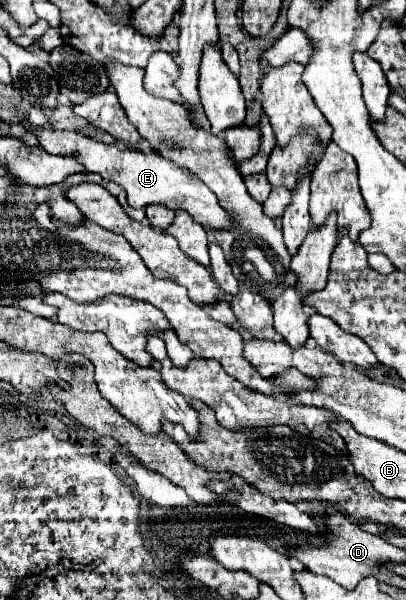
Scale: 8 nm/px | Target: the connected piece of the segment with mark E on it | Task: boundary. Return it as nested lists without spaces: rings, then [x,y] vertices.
[[[35,128],[33,130],[41,148],[49,154],[57,156],[71,156],[79,164],[85,166],[87,172],[99,174],[103,180],[111,180],[119,184],[127,192],[127,202],[133,208],[147,208],[149,204],[163,204],[171,210],[185,210],[191,214],[195,222],[199,222],[203,228],[213,230],[229,230],[231,228],[231,214],[227,214],[215,194],[195,178],[189,170],[177,166],[175,162],[163,158],[159,152],[155,154],[143,154],[137,150],[129,150],[127,146],[119,144],[103,144],[97,140],[91,140],[79,132],[57,132],[51,128]]]

